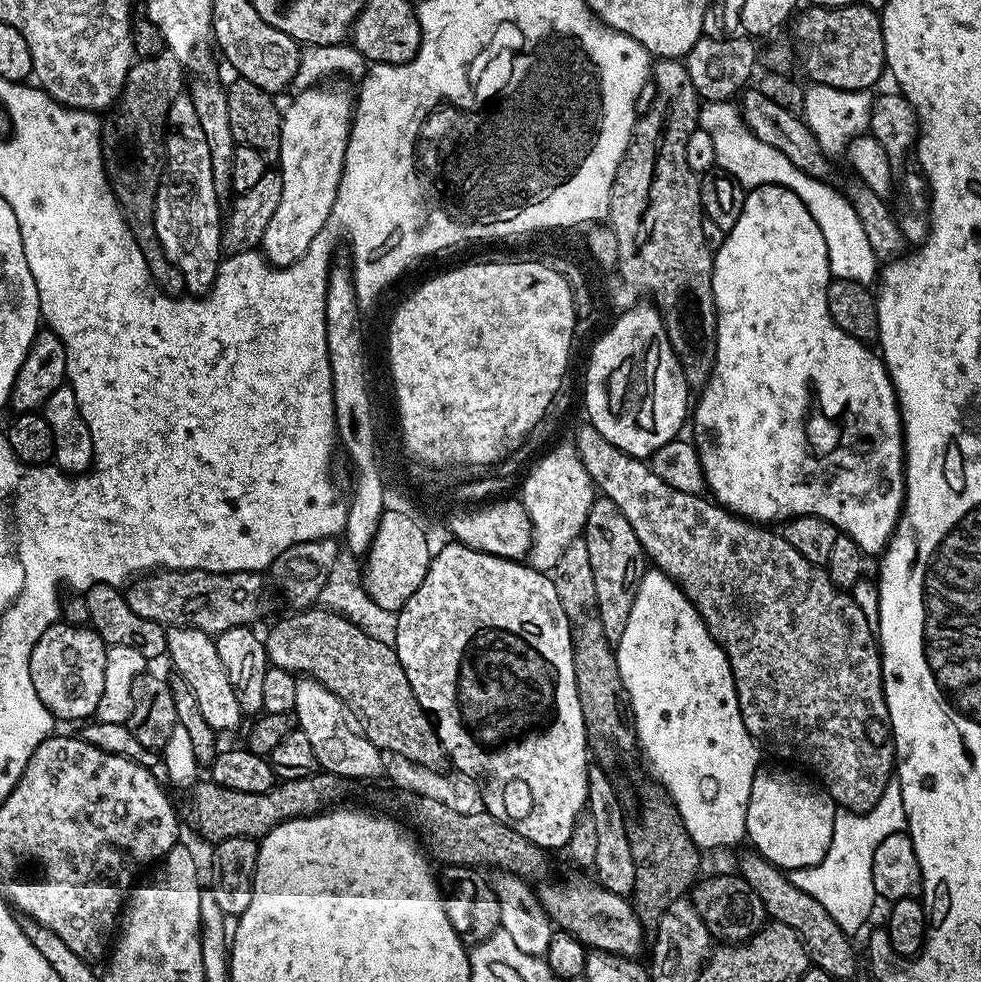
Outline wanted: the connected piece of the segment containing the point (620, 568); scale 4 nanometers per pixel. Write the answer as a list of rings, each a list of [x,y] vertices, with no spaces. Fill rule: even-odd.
[[[603,494],[597,495],[595,502],[590,506],[590,514],[586,514],[586,526],[582,537],[586,542],[587,553],[590,554],[590,565],[594,574],[597,595],[594,608],[600,617],[606,638],[614,646],[626,630],[626,618],[630,618],[630,606],[634,606],[636,591],[646,571],[644,547],[638,542],[638,534],[634,534],[634,526],[626,522],[626,514],[622,514],[622,510],[618,510],[618,506],[614,506],[614,502],[610,502],[610,498],[606,498]]]

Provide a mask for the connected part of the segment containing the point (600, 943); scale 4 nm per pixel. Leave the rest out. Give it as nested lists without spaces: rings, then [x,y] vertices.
[[[580,876],[560,880],[557,884],[543,884],[541,883],[538,888],[540,905],[544,907],[546,914],[559,931],[574,934],[574,938],[578,938],[589,949],[598,952],[613,952],[616,956],[629,958],[639,957],[646,928],[625,897],[610,894],[601,884],[597,884],[595,879],[583,880]]]

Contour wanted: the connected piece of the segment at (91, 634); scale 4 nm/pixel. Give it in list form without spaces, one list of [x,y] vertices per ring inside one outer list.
[[[57,622],[38,638],[30,654],[30,682],[34,682],[34,694],[38,694],[42,706],[46,706],[57,721],[84,722],[95,717],[98,698],[102,698],[102,681],[106,678],[108,650],[109,645],[91,626]]]

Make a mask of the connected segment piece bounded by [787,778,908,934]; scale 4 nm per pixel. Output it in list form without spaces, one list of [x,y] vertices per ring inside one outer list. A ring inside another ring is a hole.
[[[889,780],[882,798],[878,798],[869,812],[837,811],[834,818],[834,834],[830,838],[830,846],[820,864],[809,868],[793,868],[787,873],[788,880],[801,888],[810,898],[822,902],[822,907],[842,931],[855,934],[868,920],[872,907],[878,904],[872,877],[872,859],[874,850],[878,850],[878,842],[882,838],[890,838],[890,834],[907,829],[908,819],[902,806],[902,790],[899,780]]]

